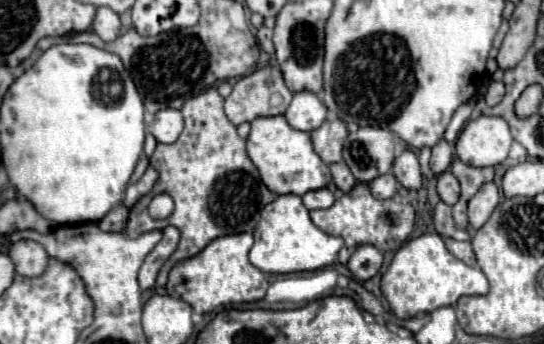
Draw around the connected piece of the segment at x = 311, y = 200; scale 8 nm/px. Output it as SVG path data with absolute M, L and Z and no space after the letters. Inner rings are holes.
M327 187L317 191L307 191L303 195L303 203L307 209L327 209L333 205L333 201L335 201L335 193Z

